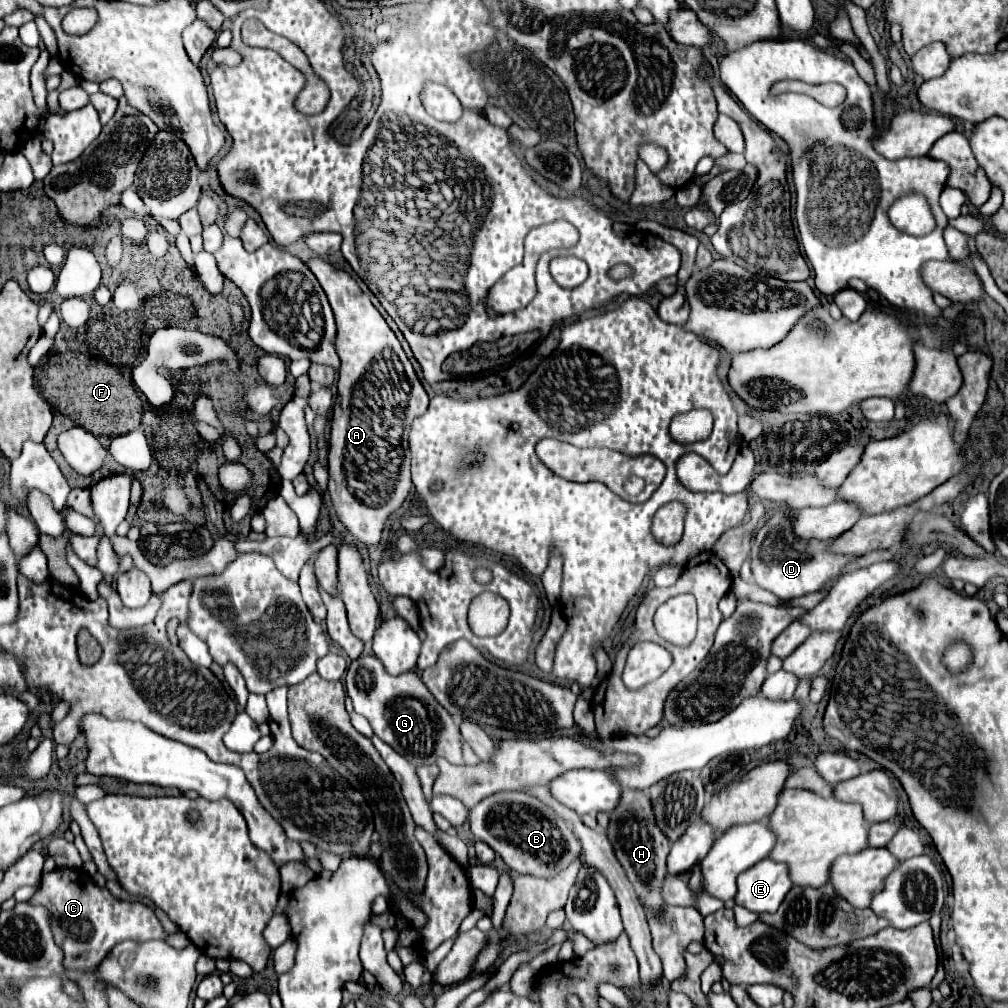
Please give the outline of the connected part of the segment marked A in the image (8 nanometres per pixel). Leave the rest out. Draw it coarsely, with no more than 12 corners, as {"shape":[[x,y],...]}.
{"shape":[[307,260],[337,320],[329,494],[377,544],[429,408],[359,284]]}

